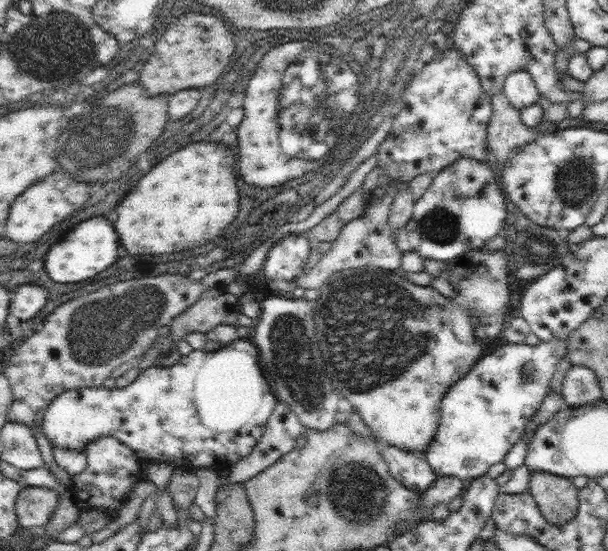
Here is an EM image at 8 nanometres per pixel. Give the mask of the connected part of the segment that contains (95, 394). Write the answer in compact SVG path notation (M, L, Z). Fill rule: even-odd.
M239 338L211 352L193 349L170 367L159 364L149 366L123 388L101 386L63 391L44 410L41 430L52 446L59 448L84 453L90 440L112 436L135 453L145 452L151 462L169 460L175 468L185 467L192 472L201 467L220 472L229 469L253 450L278 404L279 400L262 371L259 349L250 338Z

